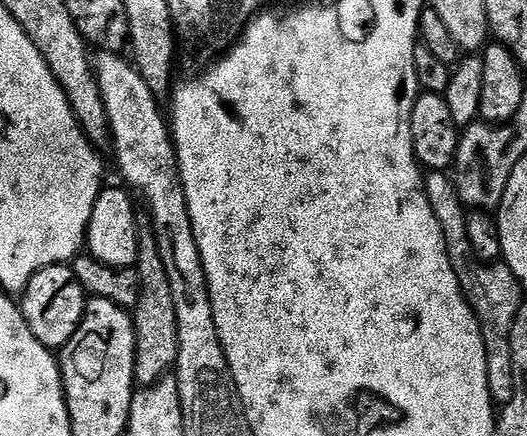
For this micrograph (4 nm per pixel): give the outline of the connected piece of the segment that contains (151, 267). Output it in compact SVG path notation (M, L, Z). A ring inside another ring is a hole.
M143 233L138 240L138 260L136 263L137 272L141 278L141 290L136 309L133 311L134 335L138 343L134 351L134 381L139 387L155 385L159 380L167 377L175 369L178 356L178 332L176 304L173 303L173 292L170 287L169 274L166 271L166 264L162 259L158 248L158 239L153 233Z

